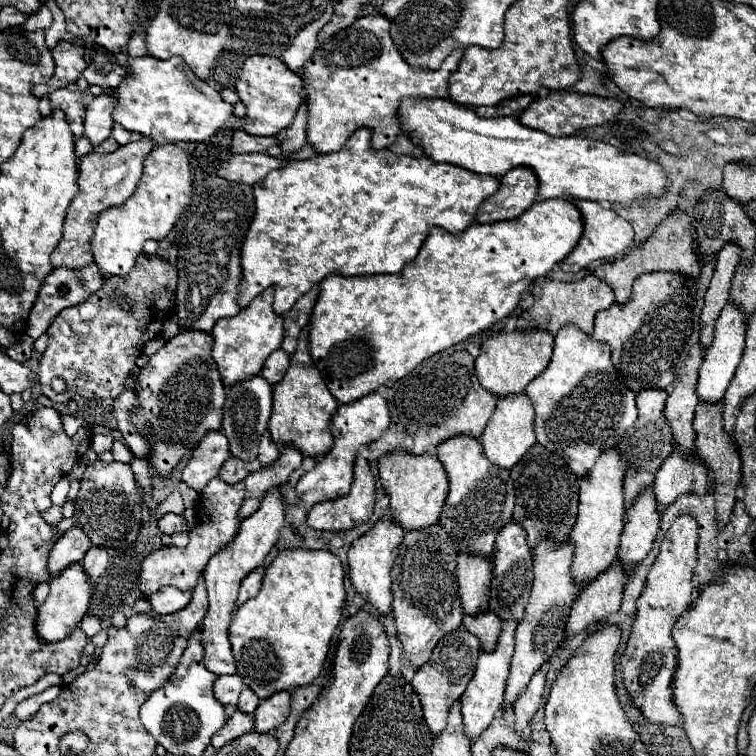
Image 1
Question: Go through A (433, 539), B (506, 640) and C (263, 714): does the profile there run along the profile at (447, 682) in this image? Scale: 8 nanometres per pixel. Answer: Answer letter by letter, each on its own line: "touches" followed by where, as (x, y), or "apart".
A: touches (437, 643)
B: touches (472, 674)
C: apart

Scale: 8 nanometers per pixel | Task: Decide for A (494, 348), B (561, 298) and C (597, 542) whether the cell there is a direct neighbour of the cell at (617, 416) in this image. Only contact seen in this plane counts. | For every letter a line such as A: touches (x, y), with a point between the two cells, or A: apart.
A: touches (544, 368)
B: touches (574, 325)
C: touches (596, 460)

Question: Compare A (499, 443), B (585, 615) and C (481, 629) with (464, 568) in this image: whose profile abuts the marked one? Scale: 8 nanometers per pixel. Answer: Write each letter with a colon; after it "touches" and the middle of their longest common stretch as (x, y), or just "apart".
A: apart
B: apart
C: touches (477, 613)

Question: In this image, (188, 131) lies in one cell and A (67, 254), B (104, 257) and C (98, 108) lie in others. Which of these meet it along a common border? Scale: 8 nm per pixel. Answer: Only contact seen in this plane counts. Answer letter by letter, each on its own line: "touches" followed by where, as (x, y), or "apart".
A: touches (150, 139)
B: touches (169, 142)
C: touches (115, 107)

